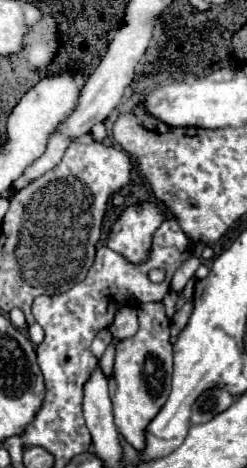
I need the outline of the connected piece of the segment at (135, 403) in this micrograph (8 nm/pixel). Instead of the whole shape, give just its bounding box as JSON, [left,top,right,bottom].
[109,302,173,450]

